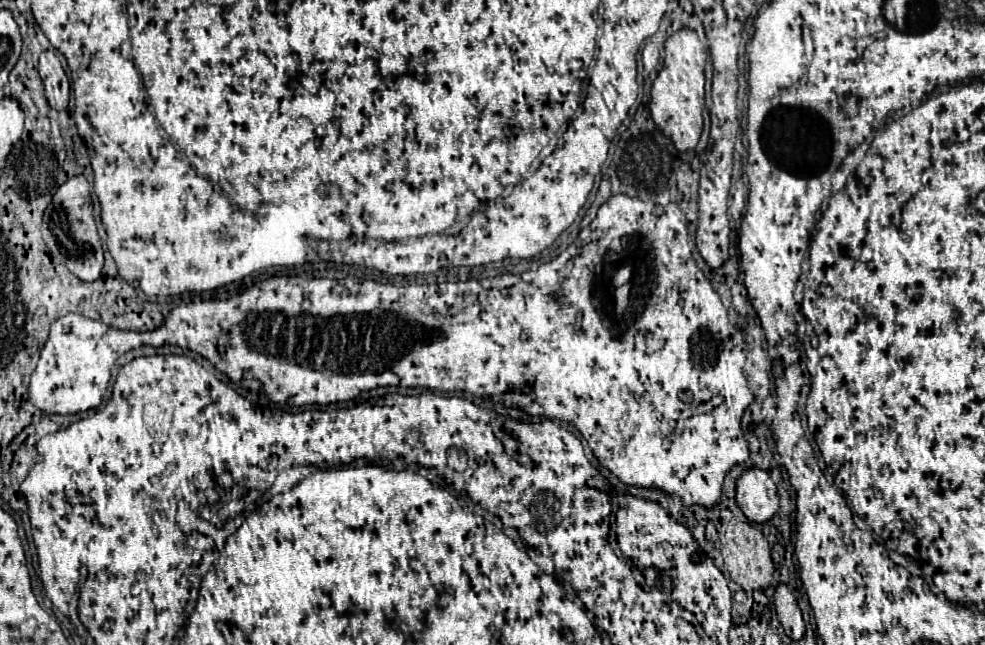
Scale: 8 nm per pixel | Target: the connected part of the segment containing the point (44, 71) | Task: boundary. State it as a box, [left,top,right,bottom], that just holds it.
[37,50,69,112]

